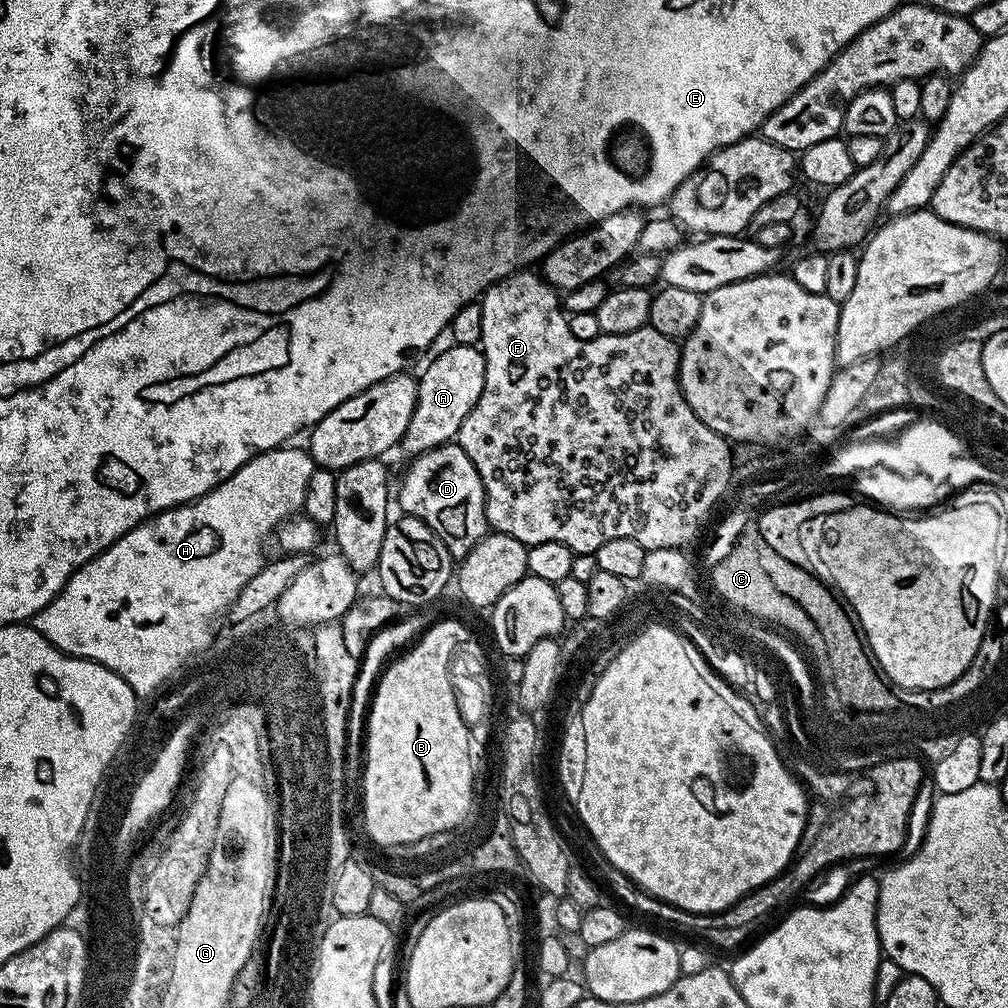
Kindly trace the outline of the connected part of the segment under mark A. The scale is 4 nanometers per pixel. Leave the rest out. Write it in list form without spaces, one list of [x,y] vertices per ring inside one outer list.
[[[452,344],[441,356],[434,357],[424,377],[419,377],[418,402],[410,418],[410,426],[406,426],[406,434],[399,442],[399,451],[404,451],[408,458],[415,458],[423,452],[455,441],[459,437],[462,422],[466,422],[478,398],[482,398],[485,382],[486,362],[479,347]]]

